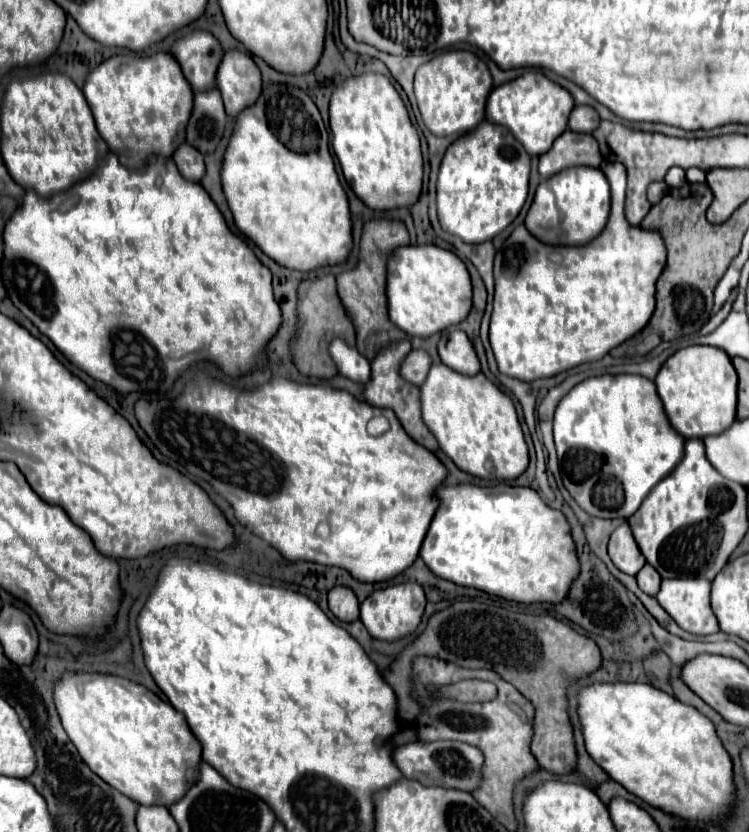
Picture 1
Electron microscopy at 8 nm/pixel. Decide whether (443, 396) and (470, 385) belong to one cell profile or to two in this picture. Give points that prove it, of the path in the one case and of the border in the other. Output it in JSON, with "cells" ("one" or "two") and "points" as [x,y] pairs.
{"cells":"one","points":[[459,381]]}

